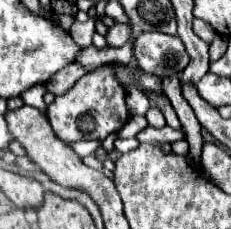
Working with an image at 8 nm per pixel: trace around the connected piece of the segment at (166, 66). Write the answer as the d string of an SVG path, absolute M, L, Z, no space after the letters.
M140 32L134 42L134 58L142 72L158 78L178 76L190 60L178 36L160 32Z

